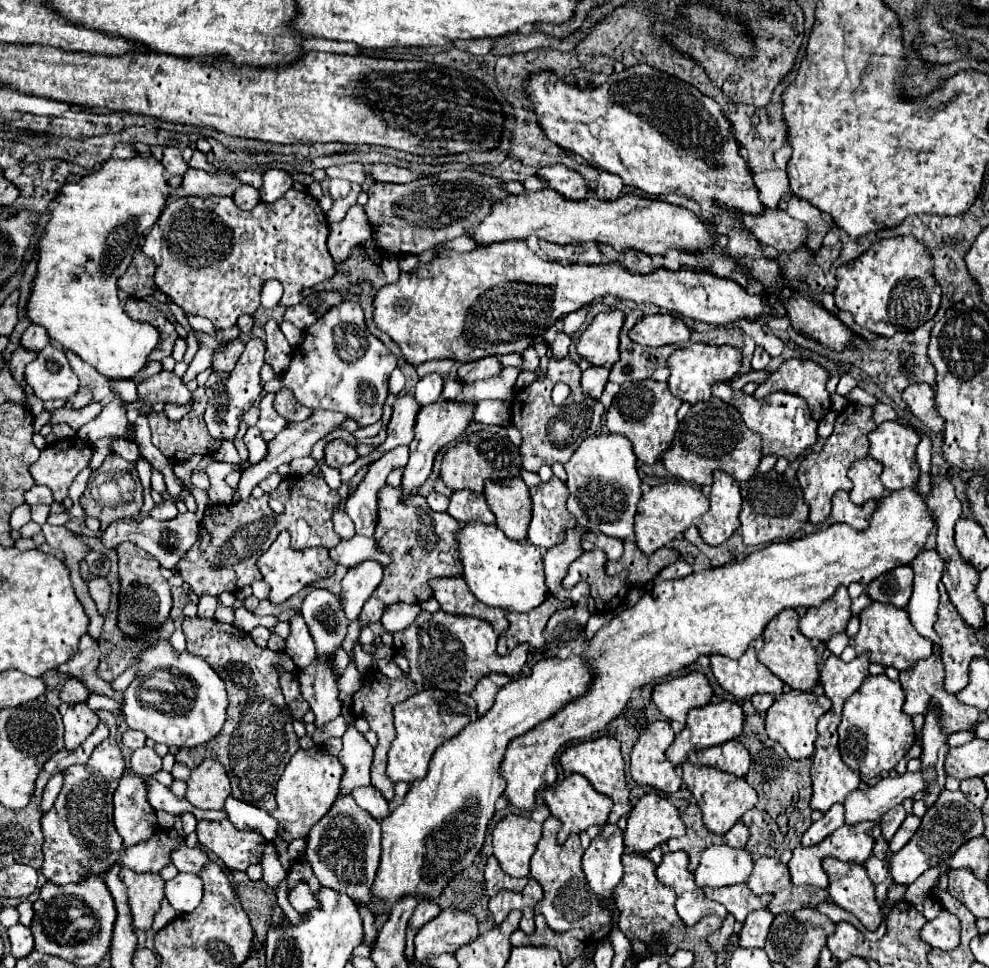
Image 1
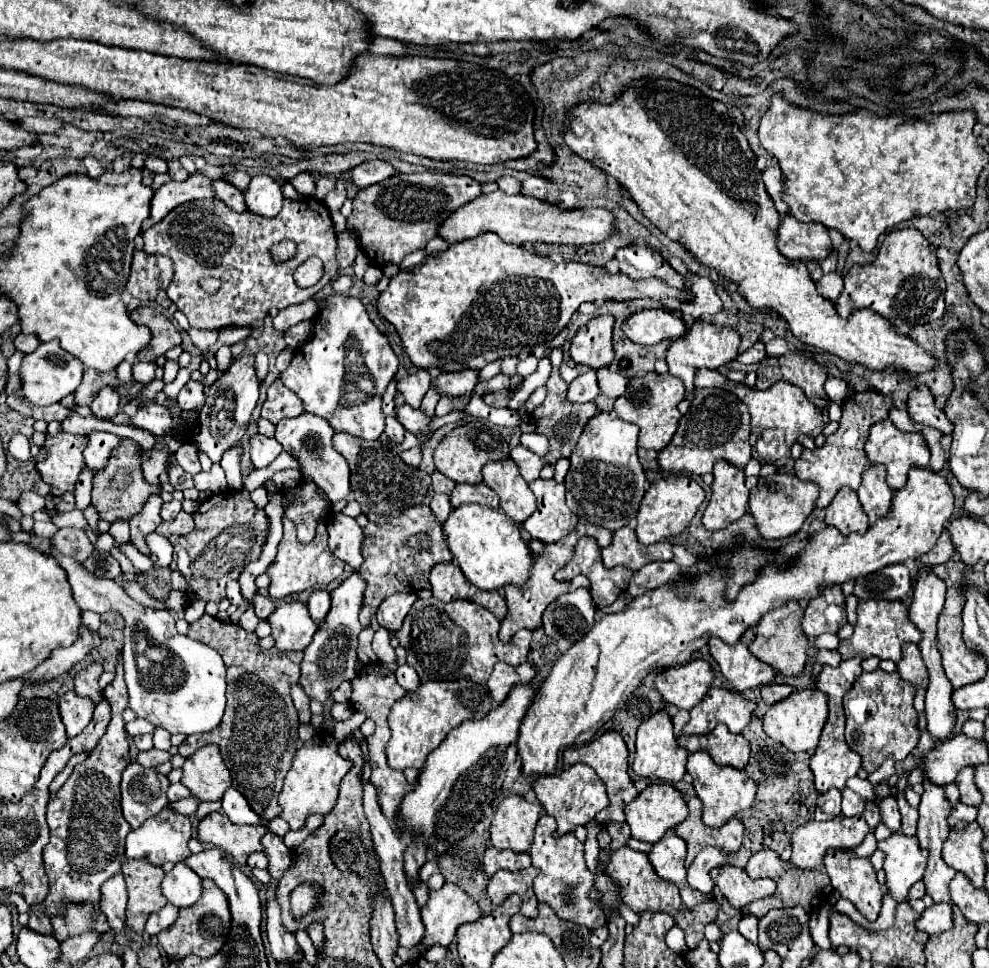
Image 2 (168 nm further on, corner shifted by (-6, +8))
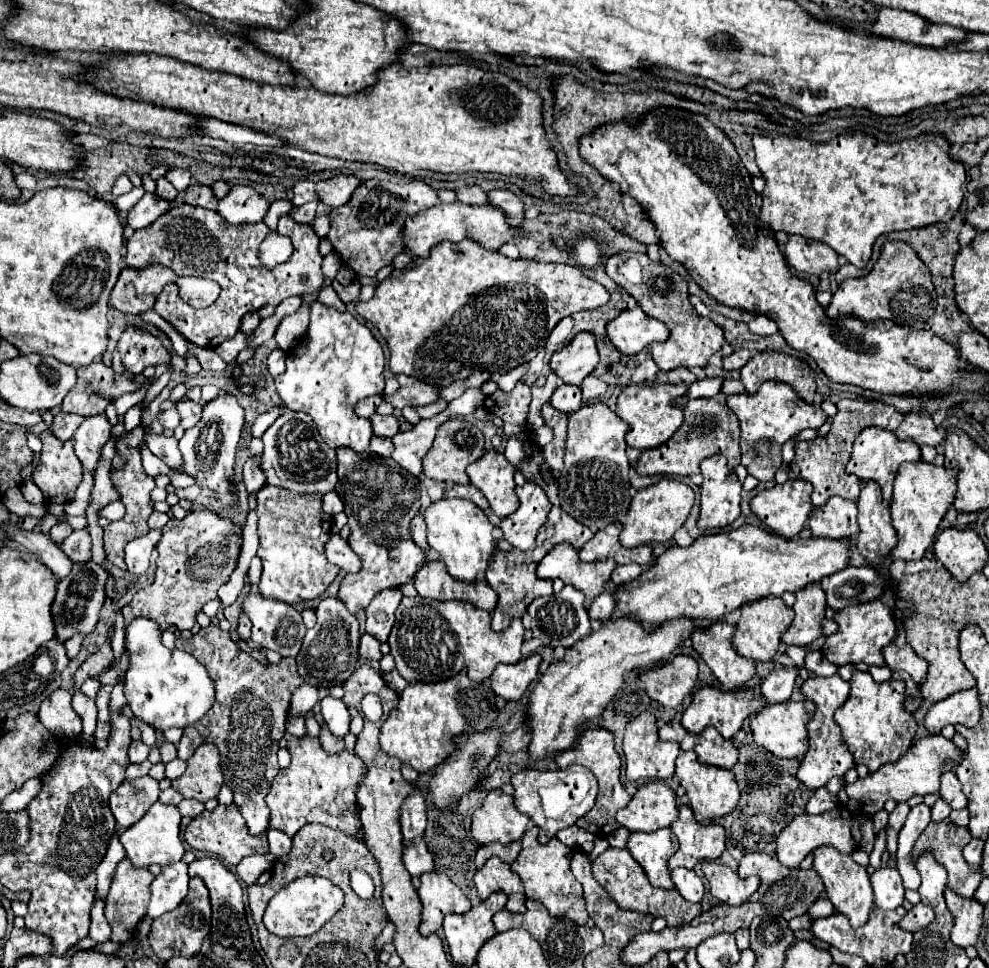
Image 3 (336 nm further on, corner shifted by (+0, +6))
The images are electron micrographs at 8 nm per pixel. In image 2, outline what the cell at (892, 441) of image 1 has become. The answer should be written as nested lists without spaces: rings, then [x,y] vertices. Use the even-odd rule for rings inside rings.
[[[883,420],[871,426],[865,442],[865,454],[871,464],[883,464],[887,468],[887,484],[891,490],[901,490],[907,482],[911,468],[925,468],[929,464],[929,446],[919,432],[901,432],[891,420]]]

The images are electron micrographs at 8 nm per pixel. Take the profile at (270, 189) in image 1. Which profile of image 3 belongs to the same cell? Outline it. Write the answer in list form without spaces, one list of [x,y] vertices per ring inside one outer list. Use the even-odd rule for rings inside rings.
[[[235,184],[231,192],[219,200],[217,212],[229,222],[229,224],[255,224],[263,222],[269,202],[255,192],[251,186],[245,184]]]

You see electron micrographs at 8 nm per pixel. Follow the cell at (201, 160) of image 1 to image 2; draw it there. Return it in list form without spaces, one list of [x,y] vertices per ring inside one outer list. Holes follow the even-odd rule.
[[[233,170],[231,174],[227,174],[227,176],[225,176],[225,180],[227,180],[229,184],[233,184],[235,188],[239,188],[239,190],[245,190],[245,188],[247,188],[247,184],[249,184],[249,180],[251,180],[251,176],[249,176],[247,172]]]

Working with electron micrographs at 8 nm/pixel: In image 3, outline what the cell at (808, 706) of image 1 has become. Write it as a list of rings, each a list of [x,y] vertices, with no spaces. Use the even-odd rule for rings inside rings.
[[[789,700],[781,704],[769,704],[751,718],[753,740],[779,758],[803,758],[805,752],[809,750],[807,722],[811,722],[813,714],[815,714],[815,704],[811,700],[801,700],[801,702]]]

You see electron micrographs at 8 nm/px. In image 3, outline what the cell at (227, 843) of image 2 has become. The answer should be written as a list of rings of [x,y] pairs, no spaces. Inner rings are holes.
[[[217,806],[215,810],[205,810],[203,814],[199,814],[197,818],[193,818],[187,828],[185,828],[185,840],[193,850],[203,850],[209,854],[215,854],[219,860],[223,860],[229,866],[237,866],[241,858],[249,856],[249,854],[267,854],[269,852],[269,844],[267,844],[267,836],[261,834],[259,838],[253,838],[247,830],[247,824],[243,820],[243,816],[239,814],[237,806],[225,808],[225,806]]]

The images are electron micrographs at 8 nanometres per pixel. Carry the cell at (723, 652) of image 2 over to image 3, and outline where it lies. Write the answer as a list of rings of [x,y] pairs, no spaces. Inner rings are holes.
[[[715,622],[709,630],[697,630],[691,636],[693,648],[699,652],[725,690],[739,690],[755,676],[755,664],[735,654],[735,648],[731,646],[733,634],[733,626]]]

